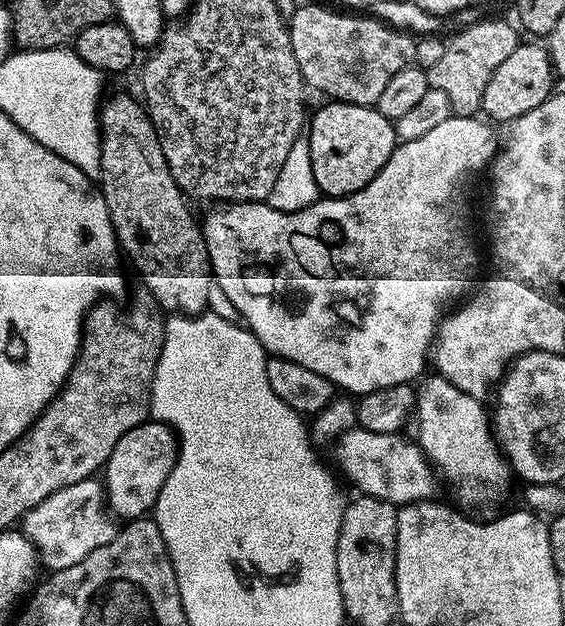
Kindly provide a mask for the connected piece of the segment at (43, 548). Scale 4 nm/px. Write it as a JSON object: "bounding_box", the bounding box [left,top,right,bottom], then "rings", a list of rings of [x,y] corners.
{"bounding_box":[20,479,119,570],"rings":[[[98,479],[72,483],[44,499],[21,518],[20,529],[32,542],[43,566],[47,570],[63,569],[80,563],[96,547],[104,547],[118,534],[119,526],[108,508],[103,482]]]}

